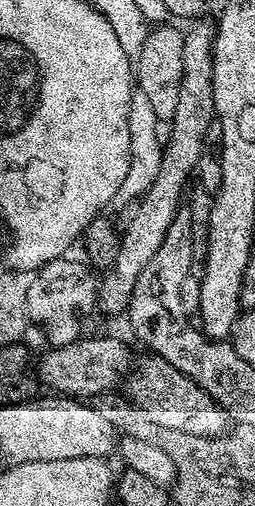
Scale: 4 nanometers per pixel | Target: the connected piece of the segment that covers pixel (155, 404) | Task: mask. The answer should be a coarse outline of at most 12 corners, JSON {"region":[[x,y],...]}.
{"region":[[145,353],[123,391],[163,429],[216,437],[228,413],[191,377]]}

